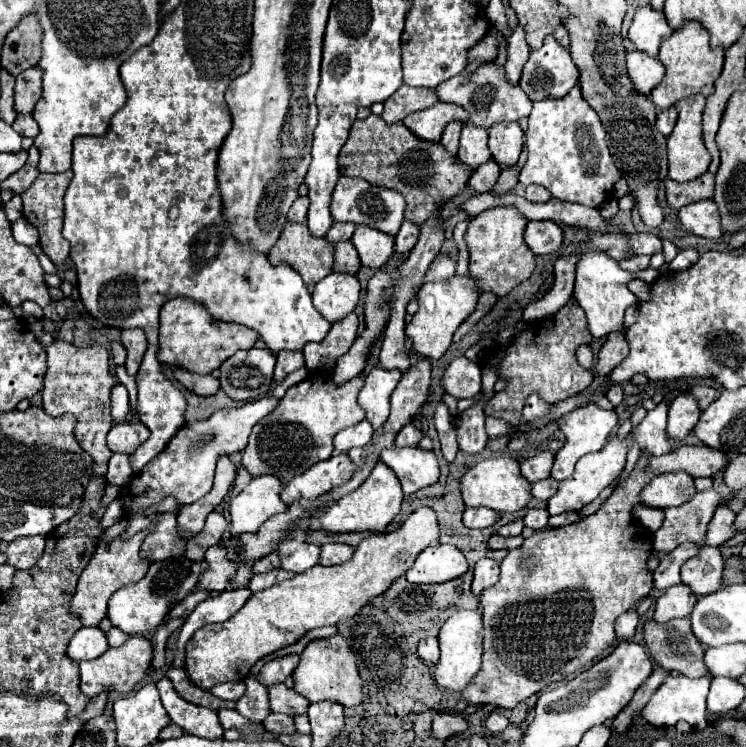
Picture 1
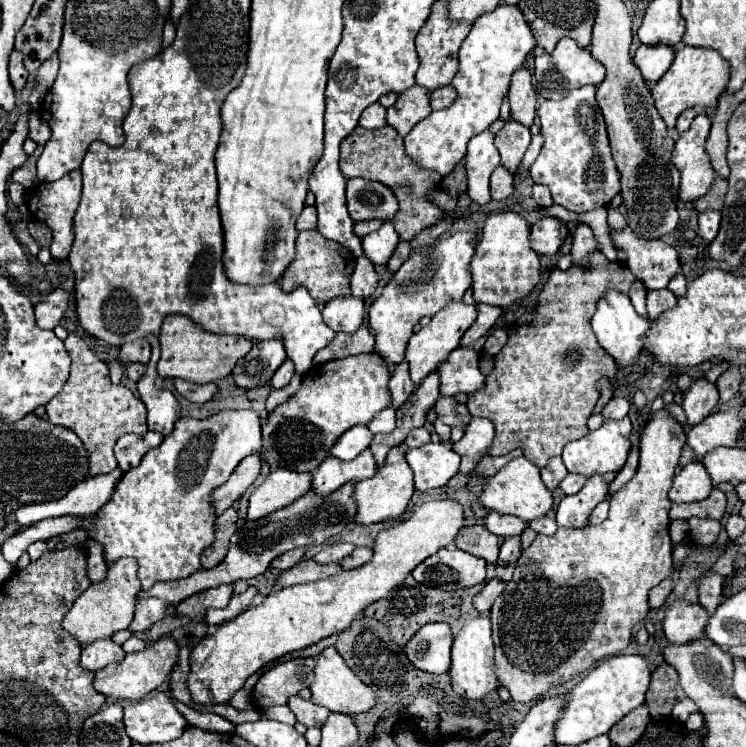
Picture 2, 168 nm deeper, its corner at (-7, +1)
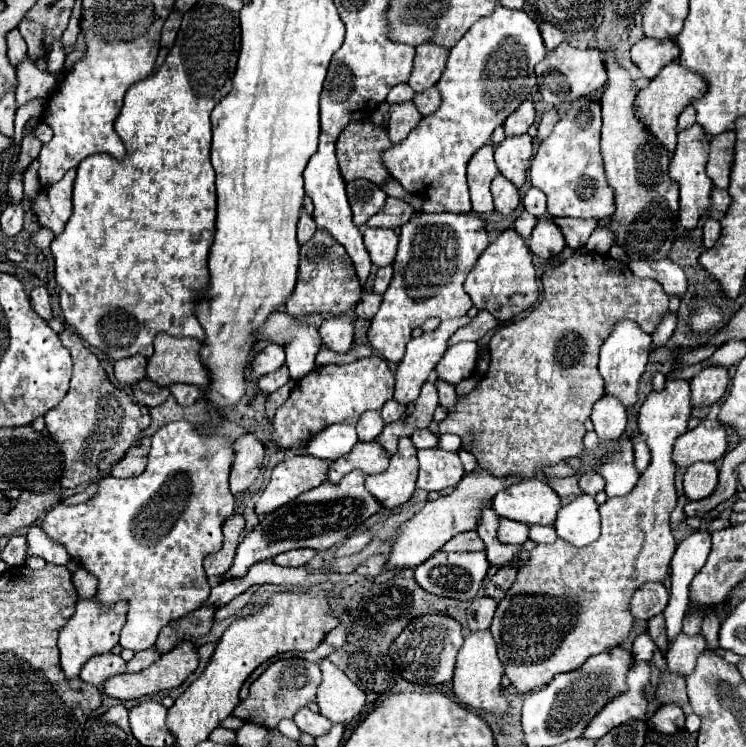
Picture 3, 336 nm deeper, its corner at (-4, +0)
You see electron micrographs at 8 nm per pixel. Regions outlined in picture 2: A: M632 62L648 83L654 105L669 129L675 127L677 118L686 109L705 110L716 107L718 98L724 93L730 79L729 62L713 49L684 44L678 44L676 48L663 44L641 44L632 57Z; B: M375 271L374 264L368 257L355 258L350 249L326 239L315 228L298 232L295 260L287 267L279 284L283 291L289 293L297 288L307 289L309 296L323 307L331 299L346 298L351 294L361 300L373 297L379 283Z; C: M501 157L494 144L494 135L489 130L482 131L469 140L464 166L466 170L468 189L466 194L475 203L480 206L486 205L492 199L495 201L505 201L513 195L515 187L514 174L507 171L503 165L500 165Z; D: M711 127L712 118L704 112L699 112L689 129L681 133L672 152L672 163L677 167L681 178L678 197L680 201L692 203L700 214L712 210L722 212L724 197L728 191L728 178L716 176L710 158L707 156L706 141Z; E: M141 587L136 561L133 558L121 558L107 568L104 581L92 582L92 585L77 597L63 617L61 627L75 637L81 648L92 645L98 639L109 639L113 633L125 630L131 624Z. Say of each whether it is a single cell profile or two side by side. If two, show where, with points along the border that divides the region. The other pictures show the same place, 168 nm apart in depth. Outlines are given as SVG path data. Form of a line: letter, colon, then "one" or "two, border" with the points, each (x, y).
A: two, border (674, 48), (672, 62), (664, 73), (649, 87)
B: two, border (357, 258), (350, 274), (349, 288), (351, 293)
C: two, border (499, 163), (493, 169), (489, 178), (489, 191), (492, 198)
D: two, border (716, 176), (710, 184), (710, 189), (692, 204)
E: one

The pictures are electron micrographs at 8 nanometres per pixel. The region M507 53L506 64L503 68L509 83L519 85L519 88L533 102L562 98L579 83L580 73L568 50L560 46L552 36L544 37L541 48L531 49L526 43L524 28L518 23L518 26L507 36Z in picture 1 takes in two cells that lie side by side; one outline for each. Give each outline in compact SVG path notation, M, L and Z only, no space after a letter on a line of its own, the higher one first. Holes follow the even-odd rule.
M522 25L511 30L507 36L507 58L504 69L509 83L519 85L521 72L528 61L531 48L526 43L526 34Z
M552 36L544 37L541 48L531 49L528 61L521 72L519 88L525 92L533 102L544 99L558 99L570 92L579 83L580 73L572 61L569 52Z

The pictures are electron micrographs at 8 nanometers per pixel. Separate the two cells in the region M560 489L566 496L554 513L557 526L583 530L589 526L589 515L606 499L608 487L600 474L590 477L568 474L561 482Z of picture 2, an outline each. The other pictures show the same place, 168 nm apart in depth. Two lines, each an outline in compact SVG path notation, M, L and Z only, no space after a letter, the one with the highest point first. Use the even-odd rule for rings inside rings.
M568 474L560 484L560 489L566 495L575 495L587 483L586 475Z
M600 474L590 475L587 483L575 495L566 495L557 507L556 523L558 527L583 530L589 526L589 515L606 499L608 487L604 476Z

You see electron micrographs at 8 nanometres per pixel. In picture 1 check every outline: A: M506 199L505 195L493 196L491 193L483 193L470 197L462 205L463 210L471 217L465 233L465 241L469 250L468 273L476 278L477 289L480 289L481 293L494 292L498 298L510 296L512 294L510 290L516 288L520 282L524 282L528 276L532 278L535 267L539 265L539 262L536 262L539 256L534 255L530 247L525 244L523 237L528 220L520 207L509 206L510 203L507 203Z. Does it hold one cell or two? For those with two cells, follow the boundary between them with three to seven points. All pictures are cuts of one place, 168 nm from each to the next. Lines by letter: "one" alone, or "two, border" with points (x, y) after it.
A: two, border (506, 203), (483, 209), (471, 217)

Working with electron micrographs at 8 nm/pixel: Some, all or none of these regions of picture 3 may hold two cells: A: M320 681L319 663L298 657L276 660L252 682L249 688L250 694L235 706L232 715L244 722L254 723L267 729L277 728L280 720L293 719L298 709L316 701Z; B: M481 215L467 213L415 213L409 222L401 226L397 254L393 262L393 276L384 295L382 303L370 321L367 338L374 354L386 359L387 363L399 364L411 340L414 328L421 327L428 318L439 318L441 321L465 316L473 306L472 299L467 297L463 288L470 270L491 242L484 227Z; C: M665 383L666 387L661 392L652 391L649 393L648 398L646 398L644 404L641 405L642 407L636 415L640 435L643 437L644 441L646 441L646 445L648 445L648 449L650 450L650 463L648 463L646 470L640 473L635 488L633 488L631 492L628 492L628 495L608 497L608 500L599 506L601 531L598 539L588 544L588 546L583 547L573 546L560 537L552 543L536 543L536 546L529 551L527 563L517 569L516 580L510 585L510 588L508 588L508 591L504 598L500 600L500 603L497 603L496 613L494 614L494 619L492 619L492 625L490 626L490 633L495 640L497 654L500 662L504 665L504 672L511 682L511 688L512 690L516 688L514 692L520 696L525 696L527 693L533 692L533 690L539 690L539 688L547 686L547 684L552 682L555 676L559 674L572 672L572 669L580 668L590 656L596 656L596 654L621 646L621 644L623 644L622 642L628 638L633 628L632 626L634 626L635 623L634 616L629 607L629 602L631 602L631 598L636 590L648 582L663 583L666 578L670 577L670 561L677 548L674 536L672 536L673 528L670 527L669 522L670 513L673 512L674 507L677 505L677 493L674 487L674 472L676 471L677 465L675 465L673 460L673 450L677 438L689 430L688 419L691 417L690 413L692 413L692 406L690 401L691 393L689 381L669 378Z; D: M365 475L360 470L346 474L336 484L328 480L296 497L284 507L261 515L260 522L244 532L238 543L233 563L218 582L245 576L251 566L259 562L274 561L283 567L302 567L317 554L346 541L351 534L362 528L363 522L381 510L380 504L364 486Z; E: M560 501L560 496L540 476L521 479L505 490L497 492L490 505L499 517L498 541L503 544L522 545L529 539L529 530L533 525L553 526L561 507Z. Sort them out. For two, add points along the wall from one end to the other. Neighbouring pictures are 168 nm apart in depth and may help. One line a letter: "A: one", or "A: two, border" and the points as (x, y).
A: one
B: one
C: one
D: two, border (316, 551), (313, 548), (307, 547), (290, 549), (279, 553), (273, 560)
E: two, border (499, 518), (506, 517), (522, 521), (531, 526)

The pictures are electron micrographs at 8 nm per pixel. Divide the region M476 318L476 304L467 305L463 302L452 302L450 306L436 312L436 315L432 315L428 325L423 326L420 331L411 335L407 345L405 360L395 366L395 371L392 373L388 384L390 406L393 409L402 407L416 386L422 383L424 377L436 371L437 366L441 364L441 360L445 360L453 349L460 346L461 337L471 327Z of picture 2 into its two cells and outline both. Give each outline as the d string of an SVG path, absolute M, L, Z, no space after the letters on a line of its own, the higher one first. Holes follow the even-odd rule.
M452 302L450 306L436 312L436 315L432 315L428 325L423 326L420 331L411 335L407 345L405 360L409 365L411 382L413 384L419 386L424 377L437 370L437 366L441 364L441 360L445 360L453 349L460 346L461 337L471 327L476 318L476 304L467 305L463 302Z
M406 360L396 365L394 370L388 384L388 391L390 406L393 409L399 409L403 403L407 402L407 398L416 388L416 385L411 382L409 365Z

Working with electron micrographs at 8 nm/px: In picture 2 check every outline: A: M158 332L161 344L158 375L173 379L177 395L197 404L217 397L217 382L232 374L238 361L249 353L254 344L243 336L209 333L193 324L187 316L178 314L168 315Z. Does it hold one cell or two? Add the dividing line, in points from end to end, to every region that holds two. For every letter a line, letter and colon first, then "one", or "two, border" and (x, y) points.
A: two, border (173, 379), (183, 378), (197, 383), (213, 381), (216, 383)

